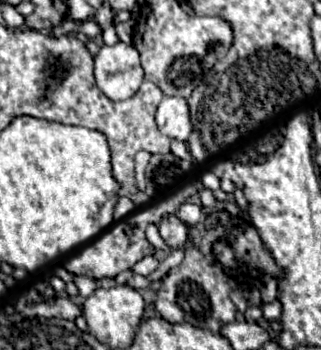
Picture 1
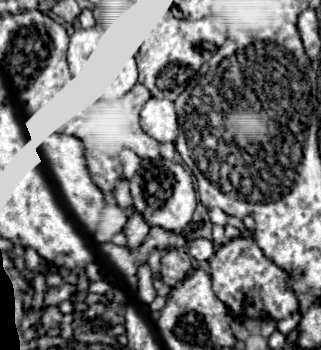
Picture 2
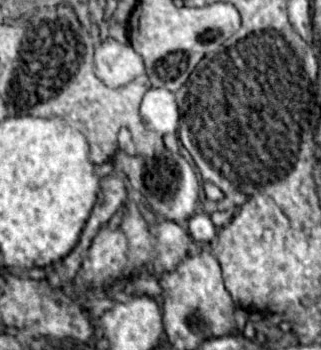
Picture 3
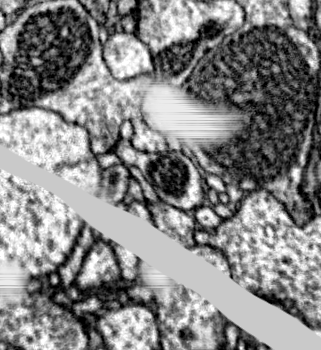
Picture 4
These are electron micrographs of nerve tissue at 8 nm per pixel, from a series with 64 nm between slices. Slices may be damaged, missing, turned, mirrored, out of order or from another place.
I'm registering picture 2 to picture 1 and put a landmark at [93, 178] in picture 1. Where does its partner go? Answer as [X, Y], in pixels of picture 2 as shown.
[75, 186]

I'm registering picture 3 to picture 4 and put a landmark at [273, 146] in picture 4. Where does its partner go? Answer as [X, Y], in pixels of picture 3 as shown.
[269, 153]

